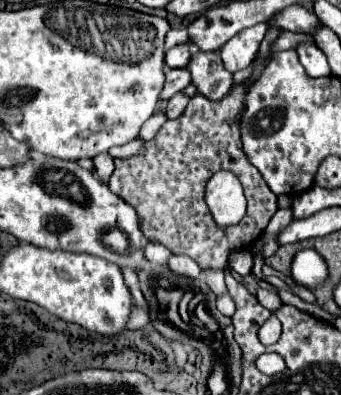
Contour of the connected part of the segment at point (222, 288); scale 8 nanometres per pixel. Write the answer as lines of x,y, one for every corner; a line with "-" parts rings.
204,269
204,281
208,283
210,289
214,289
216,295
226,293
226,283
224,283
224,269

